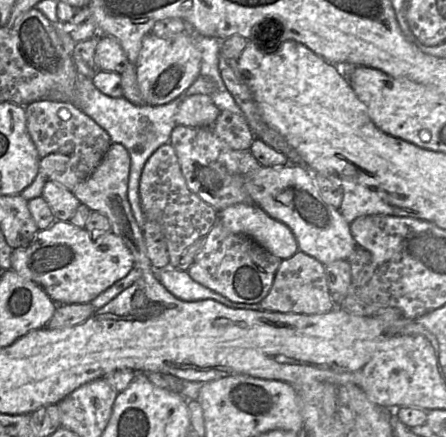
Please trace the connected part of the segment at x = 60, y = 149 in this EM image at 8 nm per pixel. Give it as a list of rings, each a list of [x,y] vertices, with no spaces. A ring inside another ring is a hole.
[[[38,100],[24,107],[27,131],[39,155],[39,170],[44,172],[48,180],[72,191],[78,184],[89,178],[102,162],[112,143],[109,135],[84,112],[70,103]]]

